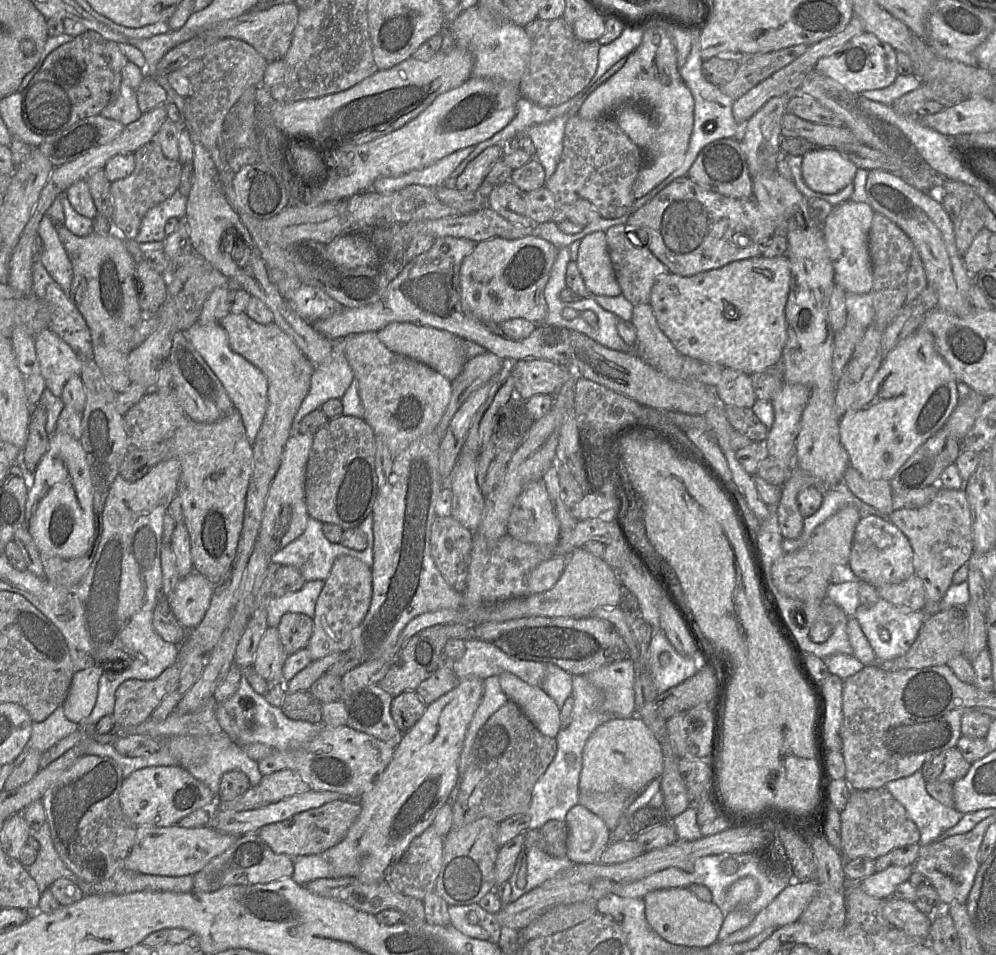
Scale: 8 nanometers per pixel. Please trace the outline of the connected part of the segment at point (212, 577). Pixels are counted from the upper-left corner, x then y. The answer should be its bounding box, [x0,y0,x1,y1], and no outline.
[119,408,253,585]

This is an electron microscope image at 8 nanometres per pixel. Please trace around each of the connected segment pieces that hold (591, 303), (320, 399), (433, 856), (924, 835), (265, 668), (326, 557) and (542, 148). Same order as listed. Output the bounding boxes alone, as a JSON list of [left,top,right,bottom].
[[536,246,634,352],[290,345,353,436],[388,825,444,900],[884,770,963,847],[252,627,287,681],[289,513,374,583],[526,100,584,181]]

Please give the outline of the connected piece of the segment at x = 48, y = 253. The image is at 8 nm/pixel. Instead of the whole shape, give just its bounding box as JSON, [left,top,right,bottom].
[38,215,73,295]

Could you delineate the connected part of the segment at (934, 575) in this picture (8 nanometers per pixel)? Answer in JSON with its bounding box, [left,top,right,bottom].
[887,488,974,608]

